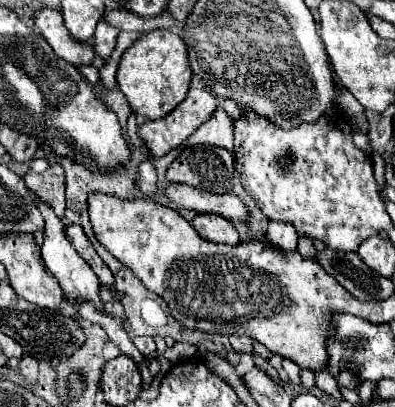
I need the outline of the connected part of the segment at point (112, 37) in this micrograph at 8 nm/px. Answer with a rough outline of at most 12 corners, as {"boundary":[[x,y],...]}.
{"boundary":[[102,19],[94,33],[94,51],[108,59],[116,47],[118,29]]}

